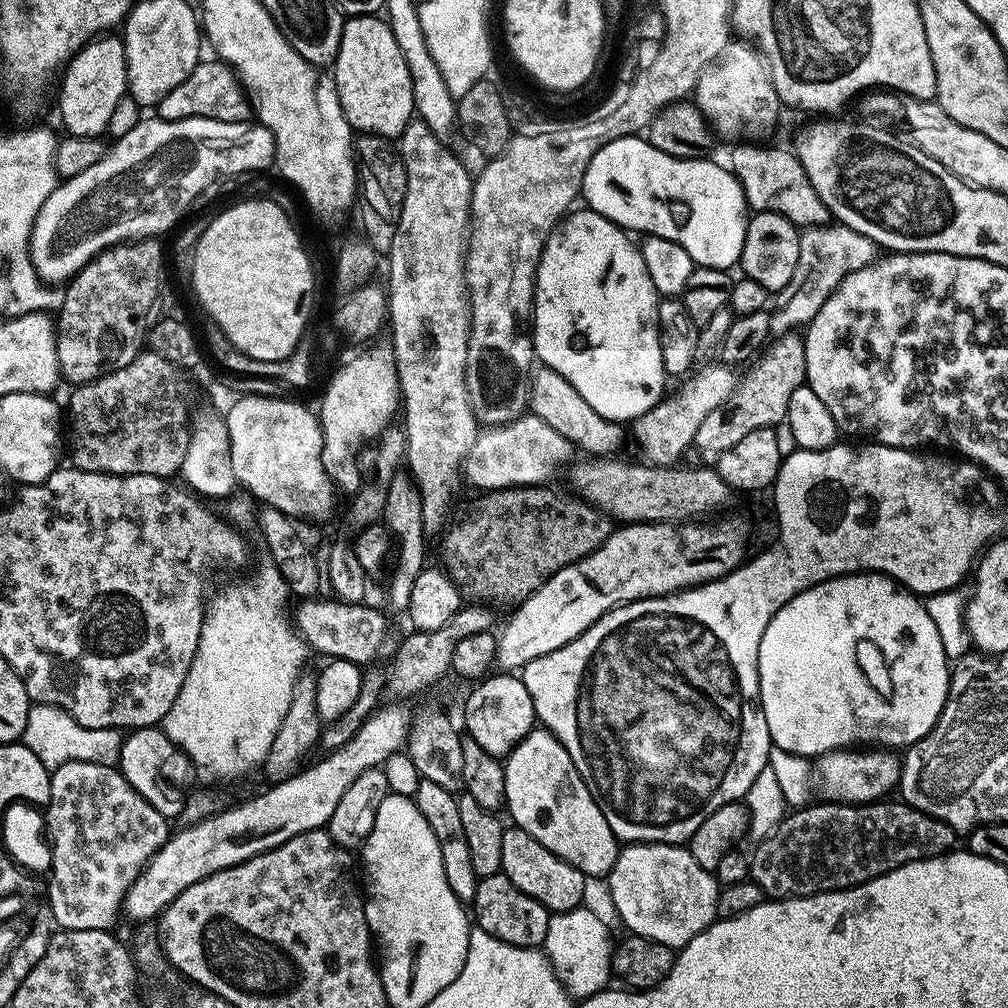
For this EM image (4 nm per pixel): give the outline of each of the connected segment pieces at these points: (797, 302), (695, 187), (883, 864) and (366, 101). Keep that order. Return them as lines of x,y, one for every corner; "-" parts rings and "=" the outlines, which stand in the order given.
841,224
805,229
800,235
798,264
794,268
789,291
791,294
782,308
770,314
770,334
773,337
789,335
796,330
796,326
810,324
833,292
841,287
845,277
875,261
874,251
876,245
872,240
=
643,135
623,136
614,142
610,142
606,146
602,146
602,150
598,150
598,154
594,154
594,158
590,158
590,166
586,166
586,174
584,175
584,186
582,189
582,200
585,200
587,207
591,211
602,214
610,222
614,222
619,228
627,230
629,233
644,232
648,236
657,236
658,238
666,238
670,242
678,242
678,246
682,246
682,250
686,250
686,254
690,254
693,265
699,266
701,269
716,270
716,268
736,268
740,262
742,254
742,246
746,238
746,230
748,229
749,213
746,211
746,201
744,191
735,176
728,171
723,163
715,164
712,160
704,160
705,158
684,159
682,157
674,157
670,154
663,153
651,144
651,142
=
812,802
785,815
775,831
767,839
755,845
760,856
752,852
750,860
764,860
764,864
755,864
756,872
760,872
760,876
764,876
764,872
776,872
776,880
768,876
768,884
772,884
772,888
764,891
765,897
791,898
817,896
819,892
841,892
847,888
856,888
879,876
885,876
887,872
898,866
906,866
910,862
919,860
929,860
935,856
946,856
957,847
958,834
950,825
938,818
928,816
910,804
903,802
897,802
897,804
884,804
888,802
827,803
=
376,14
345,19
335,68
338,98
349,126
360,134
399,138
414,119
414,94
406,58
394,42
387,19

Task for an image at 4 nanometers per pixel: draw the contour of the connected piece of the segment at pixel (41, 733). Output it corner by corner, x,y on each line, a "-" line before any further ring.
33,703
28,709
26,730
22,742
49,770
66,762
94,762
95,764
119,765
124,736
118,728
87,728
54,705

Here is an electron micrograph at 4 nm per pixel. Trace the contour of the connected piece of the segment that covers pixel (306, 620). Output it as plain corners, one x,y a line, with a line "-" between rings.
310,600
302,606
302,629
306,644
324,654
329,659
350,661
361,666
371,660
382,646
386,634
386,622
383,616
367,603
352,603
339,600

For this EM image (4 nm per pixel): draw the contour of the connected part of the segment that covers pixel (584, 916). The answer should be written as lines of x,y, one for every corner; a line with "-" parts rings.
588,906
576,908
573,914
565,916
558,912
548,917
548,929
542,945
543,951
552,964
554,974
567,990
569,997
587,998
609,987
608,979
613,979
612,954
614,939
608,933
604,920
595,916

